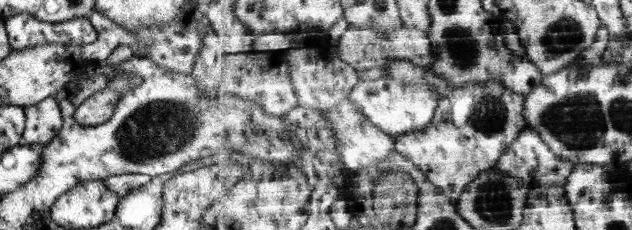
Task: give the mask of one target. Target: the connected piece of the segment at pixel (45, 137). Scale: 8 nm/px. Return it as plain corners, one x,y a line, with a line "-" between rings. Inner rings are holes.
54,95
23,107
24,130
19,144
46,144
62,127
61,110

